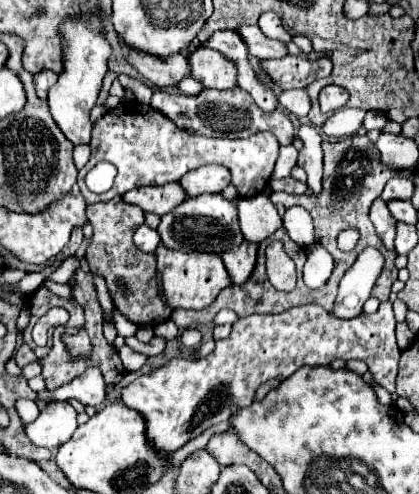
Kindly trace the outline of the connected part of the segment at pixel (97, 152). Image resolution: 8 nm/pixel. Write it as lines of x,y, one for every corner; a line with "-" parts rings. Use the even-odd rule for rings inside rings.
121,103
115,109
109,109
101,119
93,125
93,139
91,139
91,159
79,171
77,185
81,195
87,199
87,205
111,201
113,197
121,197
129,189
141,185
165,185
171,181
179,181
191,169
197,169
207,163
223,165
231,171
231,185
239,191
239,197
253,197
267,189
275,161
279,157
279,141
275,135
263,131
255,133
245,139
211,139
191,135
185,129
179,129
169,117
161,115
149,105
143,103
-
99,161
109,161
119,169
115,177
115,185
101,195
95,195
85,185
85,175
89,169
95,167

